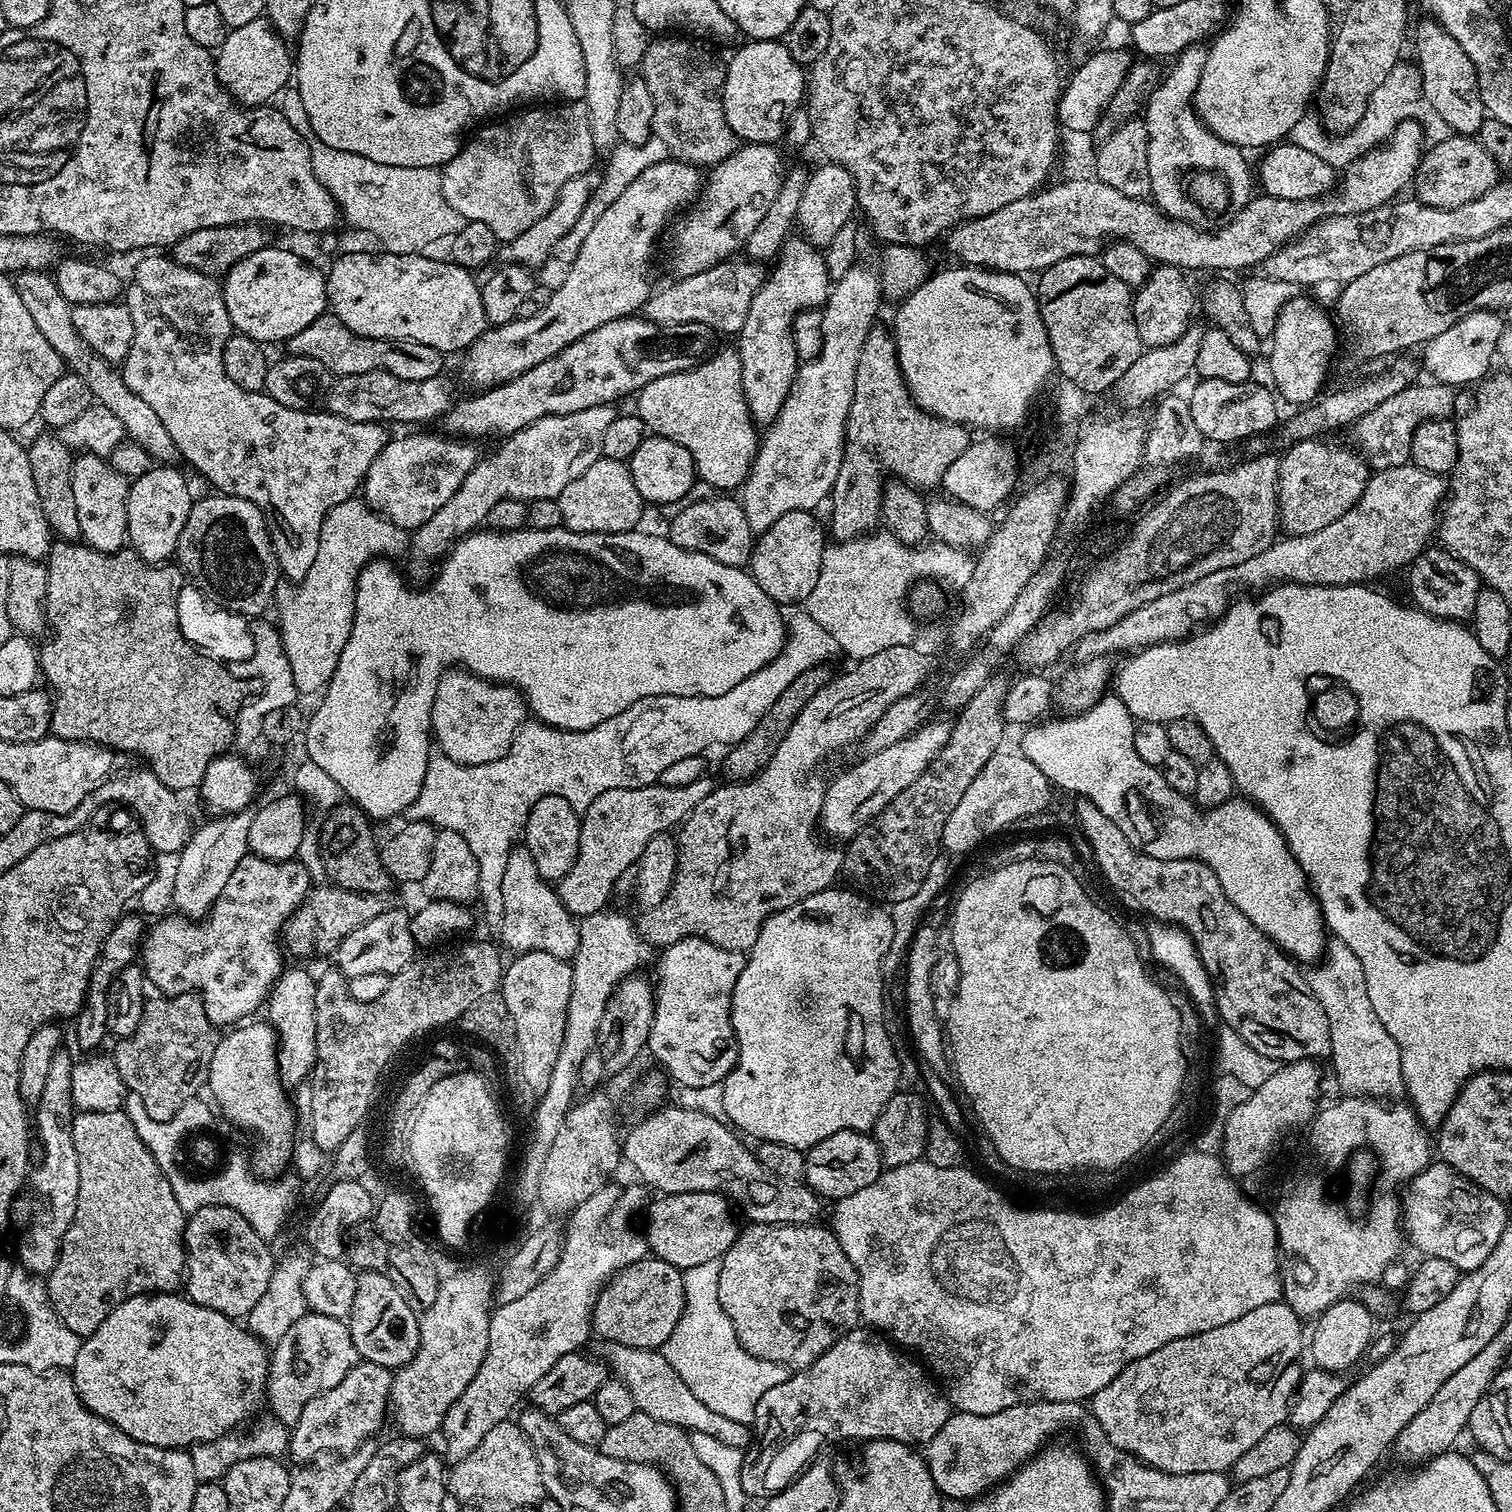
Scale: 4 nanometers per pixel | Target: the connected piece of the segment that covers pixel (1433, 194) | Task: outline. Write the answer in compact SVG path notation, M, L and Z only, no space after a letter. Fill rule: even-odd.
M1449 134L1445 140L1435 141L1420 157L1414 181L1414 196L1426 206L1450 210L1481 198L1497 183L1498 169L1494 158L1490 158L1479 139Z

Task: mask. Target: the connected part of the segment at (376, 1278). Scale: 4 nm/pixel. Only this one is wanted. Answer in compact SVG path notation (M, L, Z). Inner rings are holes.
M364 1270L357 1275L354 1306L346 1323L354 1338L357 1357L389 1370L411 1362L420 1345L417 1309L406 1306L406 1298L398 1294L398 1286L384 1272Z

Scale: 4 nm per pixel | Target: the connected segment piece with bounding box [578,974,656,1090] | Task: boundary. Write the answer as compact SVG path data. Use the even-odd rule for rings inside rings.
M641 974L626 977L613 990L611 998L606 1002L606 1010L602 1014L602 1022L598 1026L596 1047L585 1058L578 1073L578 1084L584 1090L596 1090L604 1086L612 1075L627 1072L633 1066L636 1055L645 1051L650 1034L650 1026L654 1022L654 1006L656 993L653 981Z

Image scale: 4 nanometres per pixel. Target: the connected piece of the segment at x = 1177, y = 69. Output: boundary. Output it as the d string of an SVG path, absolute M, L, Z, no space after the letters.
M1204 46L1188 48L1176 56L1176 65L1163 73L1158 90L1142 113L1148 131L1151 199L1173 220L1197 226L1212 226L1235 216L1254 195L1254 172L1248 169L1247 155L1215 136L1196 114L1194 101L1207 57Z

